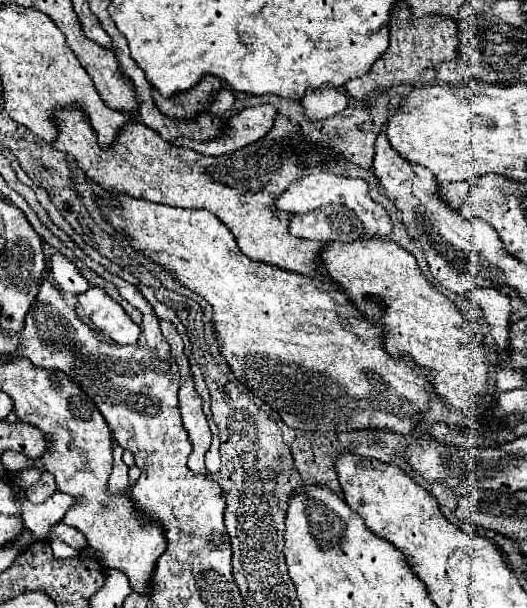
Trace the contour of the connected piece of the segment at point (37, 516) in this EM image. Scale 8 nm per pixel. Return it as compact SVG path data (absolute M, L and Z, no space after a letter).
M55 492L51 498L47 498L43 504L33 504L33 502L23 502L23 524L31 528L37 540L43 540L49 532L49 526L59 522L65 512L75 506L77 498L67 496L63 492Z

